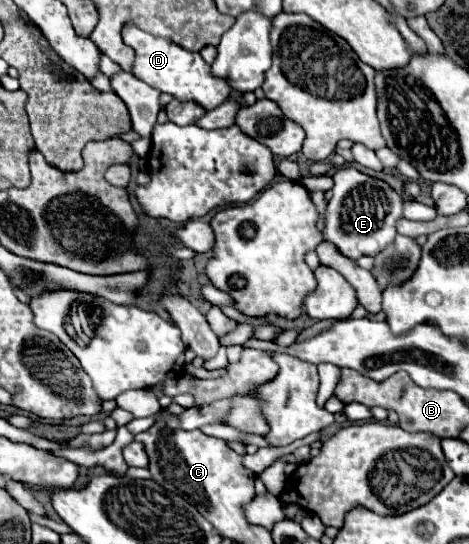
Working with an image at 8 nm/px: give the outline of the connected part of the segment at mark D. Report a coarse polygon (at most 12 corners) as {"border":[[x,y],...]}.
{"border":[[134,24],[132,74],[206,112],[228,100],[198,52]]}

